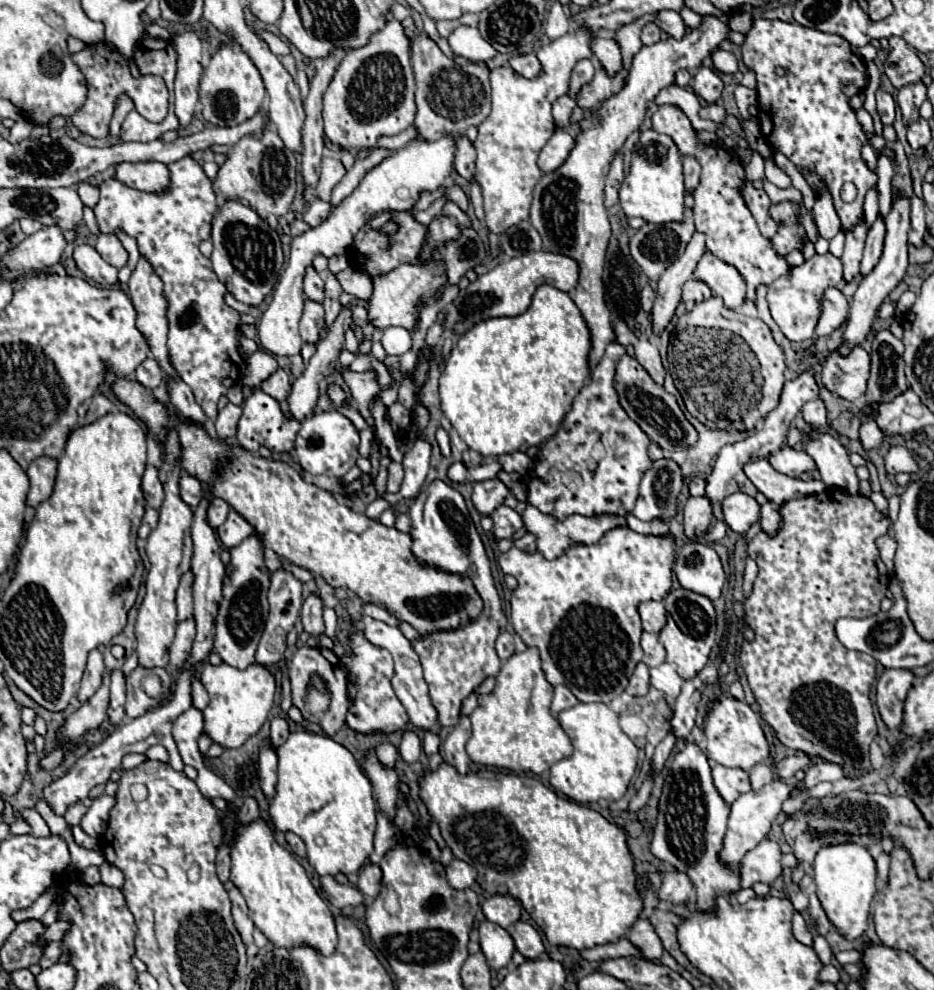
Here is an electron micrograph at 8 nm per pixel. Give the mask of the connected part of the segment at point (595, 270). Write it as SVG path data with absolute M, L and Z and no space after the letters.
M702 16L700 26L686 32L684 38L680 40L668 38L652 46L642 46L632 60L626 86L620 90L620 94L602 102L596 108L592 126L576 136L576 144L568 160L552 174L542 176L534 188L532 206L530 206L530 224L540 232L542 248L576 260L580 268L580 276L572 292L572 300L580 308L592 332L592 352L590 352L592 368L600 362L606 350L606 342L612 342L616 338L610 322L610 312L606 310L604 304L604 288L602 288L604 256L610 240L610 222L604 206L606 170L616 150L620 150L626 138L640 128L646 116L648 102L652 102L662 88L674 82L676 68L688 66L690 74L694 74L698 66L704 62L704 58L710 56L718 48L718 44L726 38L726 30L728 30L726 24L720 22L716 16Z

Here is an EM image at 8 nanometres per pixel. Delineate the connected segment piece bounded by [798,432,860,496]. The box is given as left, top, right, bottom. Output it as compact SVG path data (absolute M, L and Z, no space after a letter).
M820 432L818 438L806 440L804 446L798 444L798 448L812 456L822 476L822 482L828 488L838 488L848 496L860 494L856 470L848 460L848 450L832 434Z

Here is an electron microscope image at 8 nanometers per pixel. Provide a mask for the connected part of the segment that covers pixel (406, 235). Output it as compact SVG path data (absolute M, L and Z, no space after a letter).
M394 212L392 220L398 224L398 232L392 236L382 236L378 230L370 228L370 222L354 236L354 250L366 258L362 268L368 276L378 276L384 274L386 270L392 270L394 266L402 262L416 262L418 260L418 246L422 246L422 230L426 230L424 224L418 224L410 212Z

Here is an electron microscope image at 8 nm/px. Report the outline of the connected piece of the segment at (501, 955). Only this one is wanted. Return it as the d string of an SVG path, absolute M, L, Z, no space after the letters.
M484 920L480 924L478 932L480 932L480 946L486 956L488 966L494 970L510 966L510 960L514 954L512 936L504 928L500 928L498 924L492 924L488 920Z

